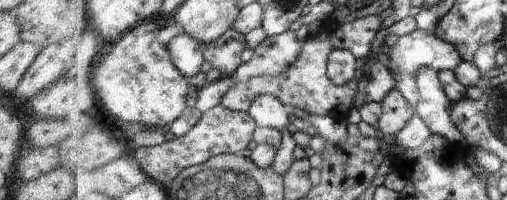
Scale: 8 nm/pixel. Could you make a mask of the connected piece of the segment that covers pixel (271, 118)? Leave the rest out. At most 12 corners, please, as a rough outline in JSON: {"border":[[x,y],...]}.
{"border":[[275,95],[250,107],[259,127],[289,128],[292,108]]}

